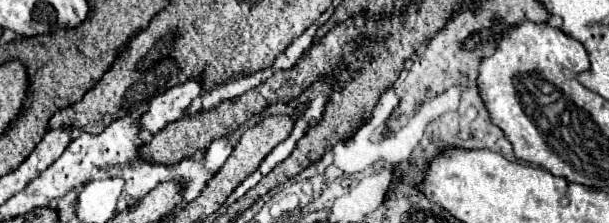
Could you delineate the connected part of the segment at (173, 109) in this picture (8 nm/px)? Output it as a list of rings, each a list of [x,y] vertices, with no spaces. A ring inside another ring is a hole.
[[[189,79],[187,83],[181,83],[179,87],[171,87],[163,95],[155,97],[149,103],[147,111],[141,115],[141,131],[147,131],[151,135],[159,133],[165,125],[181,119],[183,111],[201,93],[203,93],[203,83],[199,79]]]

